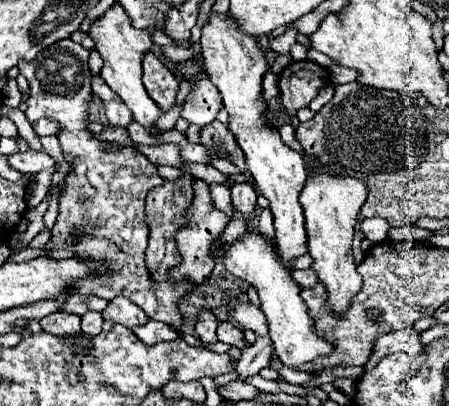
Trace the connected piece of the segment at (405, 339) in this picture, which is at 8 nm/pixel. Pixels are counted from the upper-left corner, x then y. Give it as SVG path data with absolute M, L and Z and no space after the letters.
M404 328L398 332L388 332L384 336L376 338L376 344L372 348L370 360L366 364L366 370L372 370L380 358L396 354L396 352L410 352L410 354L418 354L422 352L422 342L420 342L420 334L412 328Z

